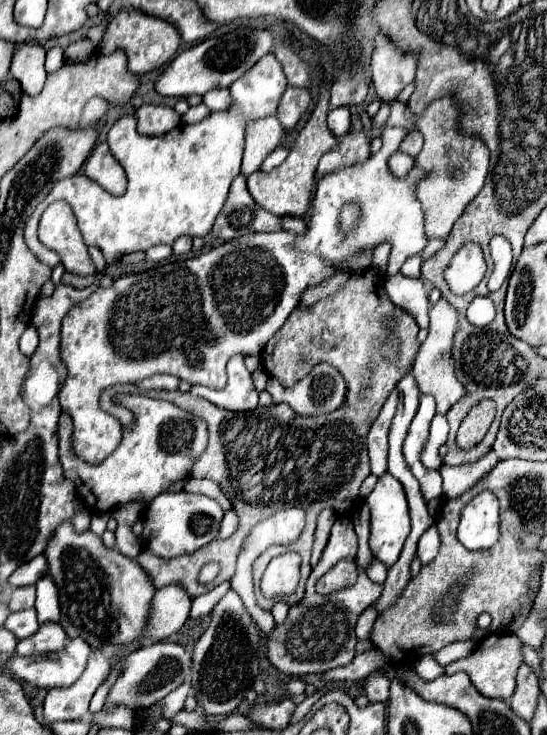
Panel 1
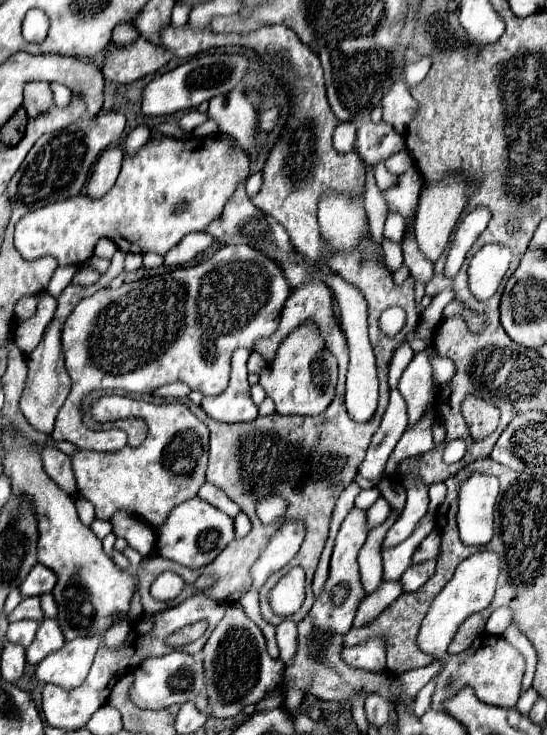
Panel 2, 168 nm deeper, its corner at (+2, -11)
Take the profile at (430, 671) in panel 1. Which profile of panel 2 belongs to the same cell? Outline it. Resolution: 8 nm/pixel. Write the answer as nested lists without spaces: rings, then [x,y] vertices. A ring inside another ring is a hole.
[[[429,681],[419,693],[417,693],[417,697],[415,697],[415,705],[413,705],[413,711],[415,711],[415,715],[423,715],[429,707],[431,707],[431,697],[433,697],[433,691],[435,691],[435,683],[433,681]]]

